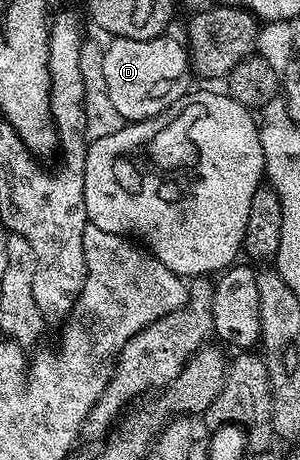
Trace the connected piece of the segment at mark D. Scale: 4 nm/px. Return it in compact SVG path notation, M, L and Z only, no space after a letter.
M160 36L149 40L112 37L103 54L103 86L111 106L128 123L157 116L188 93L189 50L182 42Z

